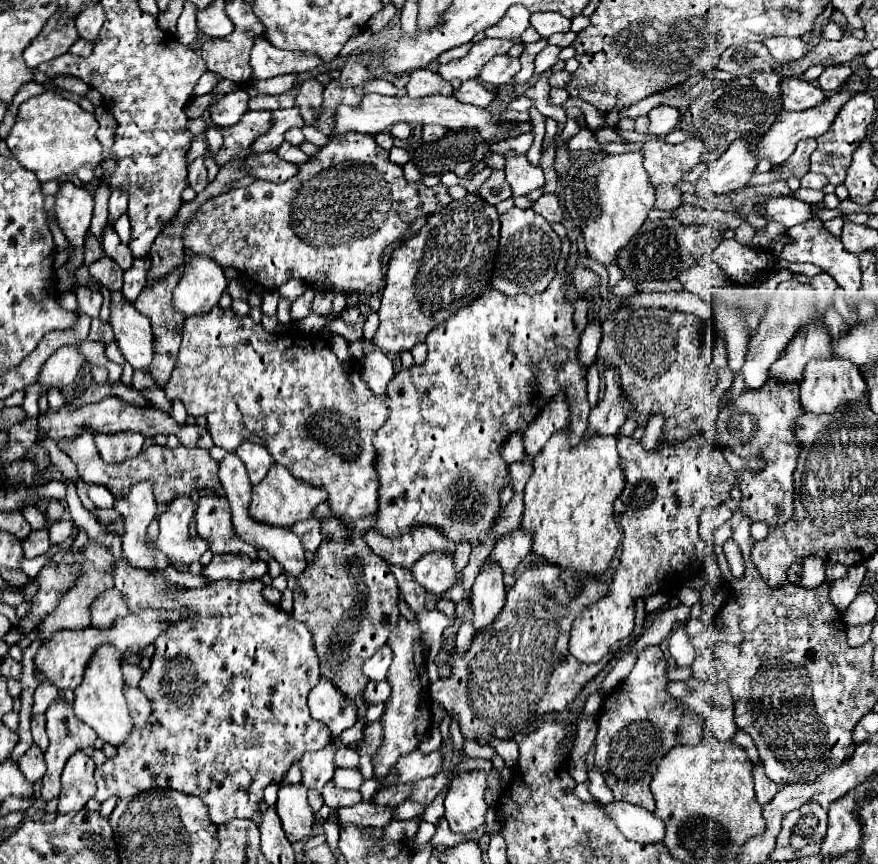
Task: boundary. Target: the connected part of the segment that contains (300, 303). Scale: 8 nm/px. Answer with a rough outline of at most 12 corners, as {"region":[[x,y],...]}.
{"region":[[307,289],[291,305],[291,319],[301,321],[309,315],[313,289]]}

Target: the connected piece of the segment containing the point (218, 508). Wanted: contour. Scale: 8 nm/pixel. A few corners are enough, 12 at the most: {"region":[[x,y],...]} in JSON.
{"region":[[225,497],[199,499],[197,531],[213,553],[257,559],[231,523]]}

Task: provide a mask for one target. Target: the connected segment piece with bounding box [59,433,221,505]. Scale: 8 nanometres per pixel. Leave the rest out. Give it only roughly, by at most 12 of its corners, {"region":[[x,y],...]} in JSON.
{"region":[[93,433],[59,445],[85,483],[115,499],[153,481],[157,503],[221,489],[207,449],[149,445],[105,463]]}

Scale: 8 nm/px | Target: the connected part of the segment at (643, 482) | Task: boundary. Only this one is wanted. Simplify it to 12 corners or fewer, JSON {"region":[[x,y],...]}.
{"region":[[703,433],[625,469],[619,565],[573,621],[569,651],[597,663],[633,631],[635,601],[703,571],[703,509],[737,472]]}

